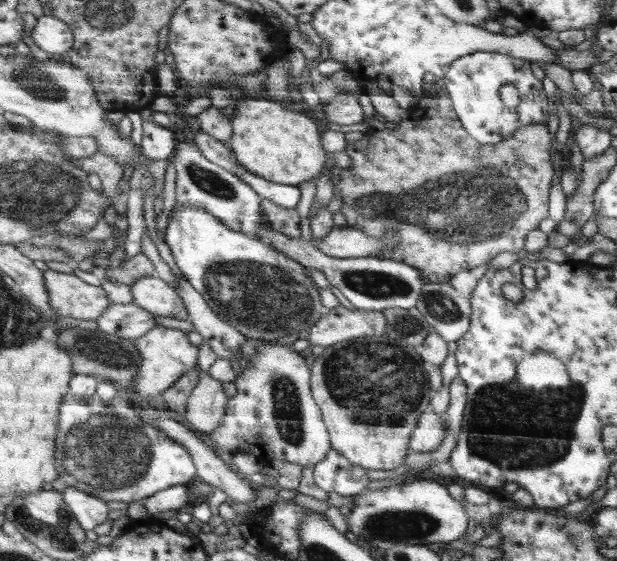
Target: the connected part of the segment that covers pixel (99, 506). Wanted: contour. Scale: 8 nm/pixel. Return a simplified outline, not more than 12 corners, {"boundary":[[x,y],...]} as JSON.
{"boundary":[[67,487],[62,499],[85,531],[108,520],[108,502]]}

